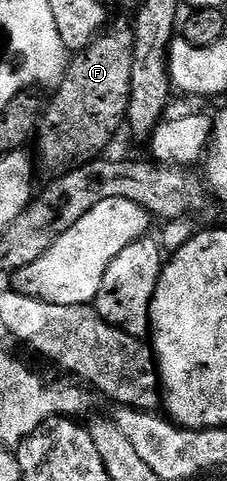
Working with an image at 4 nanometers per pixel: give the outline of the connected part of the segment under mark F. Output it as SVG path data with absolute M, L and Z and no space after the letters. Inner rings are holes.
M127 20L114 21L112 29L111 25L105 28L69 60L68 70L51 94L52 102L43 106L34 146L41 159L52 165L97 160L115 139L116 132L125 128L132 94L134 35Z

